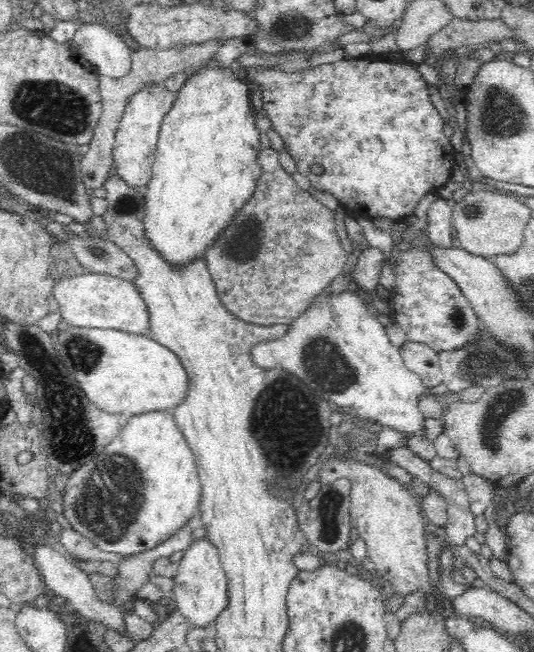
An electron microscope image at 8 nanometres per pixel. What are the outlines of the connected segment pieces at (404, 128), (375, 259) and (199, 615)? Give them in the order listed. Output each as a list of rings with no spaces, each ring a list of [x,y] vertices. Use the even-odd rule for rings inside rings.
[[[380,54],[365,55],[365,58],[349,59],[345,58],[342,61],[337,61],[329,64],[321,64],[308,69],[301,69],[299,72],[281,72],[275,70],[274,67],[266,67],[265,69],[247,69],[240,72],[245,82],[255,83],[262,90],[263,109],[266,110],[266,116],[270,119],[271,128],[274,129],[282,140],[282,145],[287,148],[288,154],[296,162],[297,171],[303,174],[310,180],[310,184],[314,190],[318,192],[328,192],[332,194],[339,204],[346,209],[347,215],[364,216],[371,221],[374,218],[381,216],[388,220],[393,220],[394,223],[406,221],[408,217],[414,215],[418,202],[428,194],[428,192],[436,193],[438,188],[444,186],[452,176],[452,168],[454,168],[454,158],[456,152],[450,144],[450,139],[447,138],[443,129],[445,122],[440,116],[436,107],[432,104],[431,96],[428,91],[428,82],[426,82],[418,65],[411,62],[400,62],[400,56],[396,55],[396,62],[392,62],[386,58],[382,58]],[[314,164],[320,164],[324,168],[324,174],[316,175],[310,171]]]
[[[370,246],[361,251],[352,271],[353,281],[356,283],[358,291],[372,292],[372,290],[376,290],[385,260],[385,254],[379,248]]]
[[[207,537],[194,539],[184,551],[184,556],[179,562],[178,573],[173,581],[173,600],[176,602],[176,610],[198,628],[205,628],[210,622],[214,622],[218,614],[228,606],[227,577],[220,563],[218,549]]]

